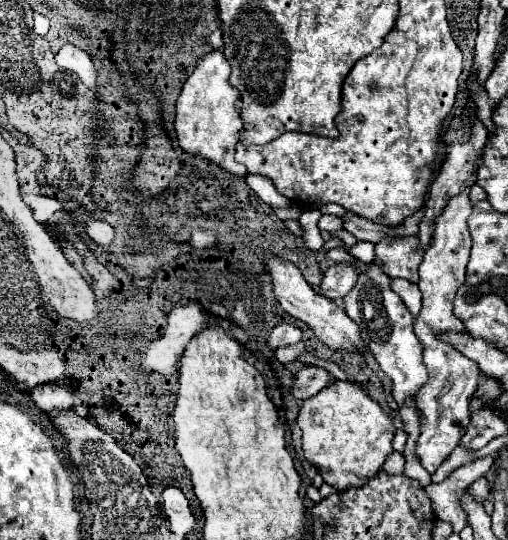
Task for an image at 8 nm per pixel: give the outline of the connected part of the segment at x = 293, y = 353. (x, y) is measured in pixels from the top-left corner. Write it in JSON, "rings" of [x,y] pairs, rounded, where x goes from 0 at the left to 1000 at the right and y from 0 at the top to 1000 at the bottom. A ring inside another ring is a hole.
{"rings":[[[587,633],[587,637],[579,637],[579,641],[559,641],[559,644],[539,648],[539,663],[543,663],[547,670],[555,670],[555,674],[567,674],[567,670],[583,667],[583,659],[587,659],[591,652],[598,652],[598,633]]]}

